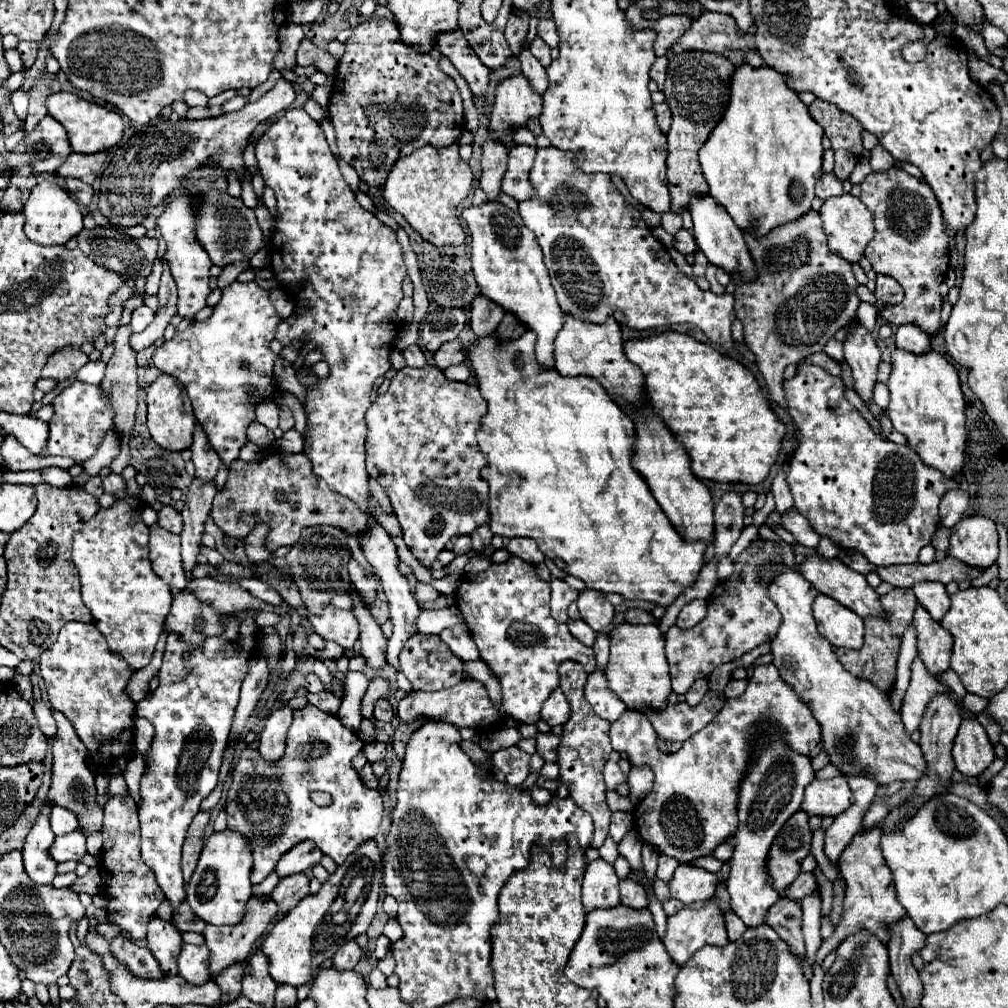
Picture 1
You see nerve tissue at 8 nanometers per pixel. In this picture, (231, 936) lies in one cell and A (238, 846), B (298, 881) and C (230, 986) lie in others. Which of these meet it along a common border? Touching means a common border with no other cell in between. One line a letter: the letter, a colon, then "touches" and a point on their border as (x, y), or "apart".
A: touches (237, 922)
B: touches (276, 905)
C: touches (228, 967)

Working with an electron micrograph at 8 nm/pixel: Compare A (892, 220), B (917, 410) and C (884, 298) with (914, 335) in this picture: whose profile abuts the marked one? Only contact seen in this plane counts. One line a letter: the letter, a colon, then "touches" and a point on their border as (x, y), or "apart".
A: touches (914, 324)
B: touches (912, 352)
C: apart

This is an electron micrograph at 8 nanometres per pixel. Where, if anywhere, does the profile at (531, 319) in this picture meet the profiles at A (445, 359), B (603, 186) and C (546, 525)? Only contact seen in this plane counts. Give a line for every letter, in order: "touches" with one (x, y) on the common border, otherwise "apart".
A: apart
B: touches (542, 258)
C: touches (535, 350)

